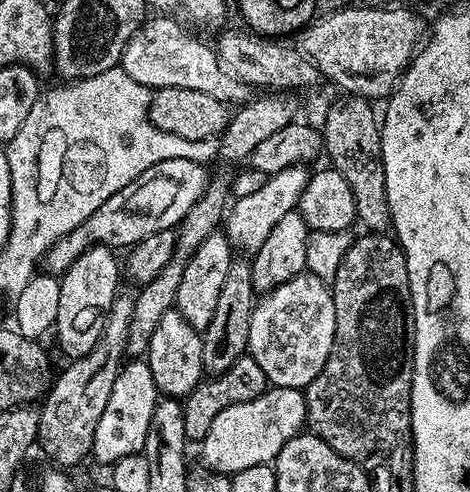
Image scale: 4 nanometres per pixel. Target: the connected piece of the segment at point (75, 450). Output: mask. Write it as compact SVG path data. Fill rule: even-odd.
M124 293L117 294L116 300L112 303L112 308L108 310L108 317L104 320L104 332L102 333L102 337L98 341L98 345L94 345L94 349L90 349L90 353L86 353L82 356L81 359L71 360L67 365L68 368L65 369L64 372L57 374L55 378L53 378L46 394L43 396L42 404L44 403L44 407L41 406L39 408L40 412L40 424L38 425L38 447L41 447L42 450L45 451L46 454L49 455L50 458L53 459L55 466L60 469L72 469L68 467L76 467L80 462L83 461L88 456L91 456L92 453L92 442L94 441L94 429L98 429L98 421L102 417L102 412L106 410L106 404L110 401L110 392L114 390L114 381L116 380L116 375L120 372L122 366L122 360L126 355L126 337L128 336L128 330L130 329L130 317L134 313L134 299L130 294L124 295Z

